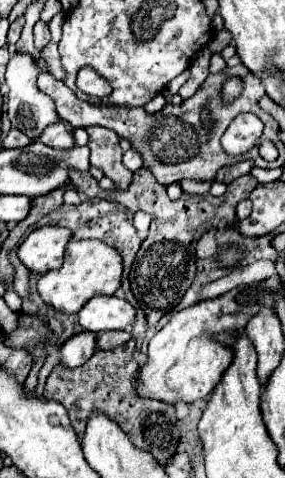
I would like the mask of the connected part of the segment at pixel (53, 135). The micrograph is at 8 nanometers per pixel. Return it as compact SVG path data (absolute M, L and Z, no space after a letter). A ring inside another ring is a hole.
M60 121L56 125L48 125L48 129L40 135L40 141L50 145L50 147L60 147L60 149L70 149L74 145L72 141L72 127L66 121Z

